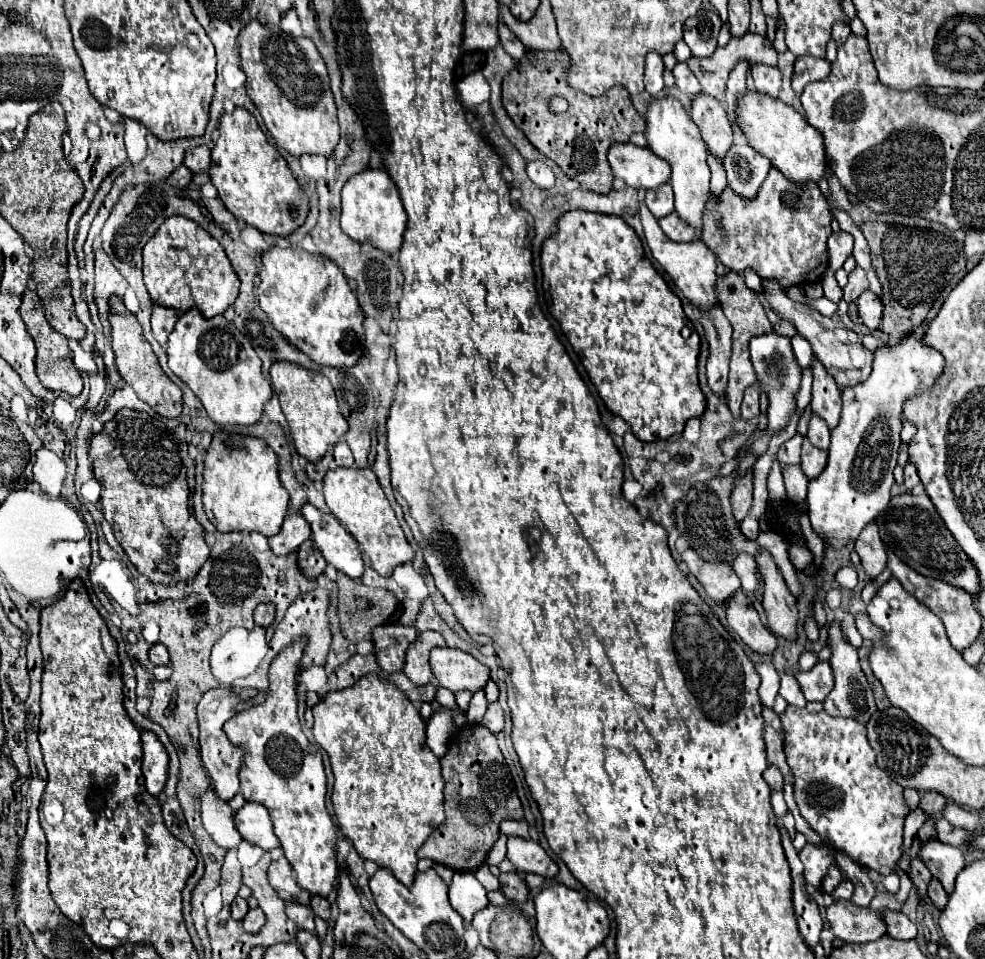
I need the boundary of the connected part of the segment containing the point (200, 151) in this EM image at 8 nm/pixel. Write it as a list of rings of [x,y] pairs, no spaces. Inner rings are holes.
[[[207,146],[189,148],[189,150],[185,152],[183,164],[185,164],[191,172],[205,172],[205,170],[209,170],[209,164],[211,164],[211,150],[209,150]]]

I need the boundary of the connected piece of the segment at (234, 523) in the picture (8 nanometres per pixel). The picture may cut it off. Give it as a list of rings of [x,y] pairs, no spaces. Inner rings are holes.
[[[215,432],[205,456],[203,510],[219,532],[259,532],[275,536],[287,514],[289,494],[277,476],[277,456],[261,440],[229,432]]]

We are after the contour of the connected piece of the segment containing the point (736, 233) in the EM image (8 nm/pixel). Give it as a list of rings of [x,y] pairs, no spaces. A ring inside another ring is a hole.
[[[771,168],[763,188],[759,188],[759,196],[751,204],[739,200],[729,188],[723,190],[719,202],[711,196],[701,240],[727,268],[741,274],[749,266],[761,278],[775,278],[789,288],[823,278],[827,268],[827,226],[831,234],[831,212],[821,190],[799,192],[795,184],[787,184],[779,176],[777,168]],[[717,220],[723,224],[725,234],[719,232]]]

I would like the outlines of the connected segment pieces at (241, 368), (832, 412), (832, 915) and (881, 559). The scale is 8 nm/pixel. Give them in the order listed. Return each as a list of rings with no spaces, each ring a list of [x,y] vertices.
[[[197,308],[179,316],[167,342],[169,368],[201,400],[207,416],[219,426],[253,426],[263,416],[263,406],[273,396],[269,380],[261,374],[261,360],[249,340],[223,316],[203,318]]]
[[[813,360],[813,400],[811,408],[817,416],[821,416],[829,430],[833,430],[839,424],[841,414],[841,388],[835,382],[833,376],[829,376],[827,368]]]
[[[833,902],[827,906],[827,922],[833,934],[843,942],[871,942],[885,934],[885,924],[879,914],[853,906],[851,902]]]
[[[875,522],[867,524],[867,528],[863,528],[859,538],[855,540],[855,550],[861,556],[861,564],[863,564],[865,572],[871,578],[877,578],[883,572],[887,558],[885,558],[885,544],[879,538]]]

